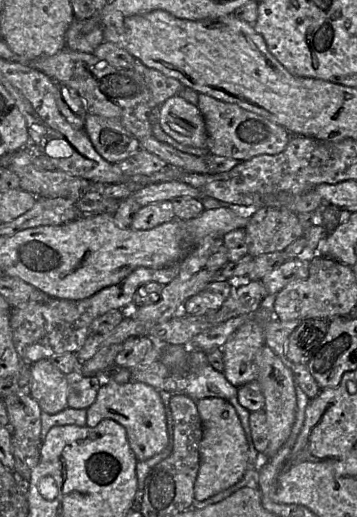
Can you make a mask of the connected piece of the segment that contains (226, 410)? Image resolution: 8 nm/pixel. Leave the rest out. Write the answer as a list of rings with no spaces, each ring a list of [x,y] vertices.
[[[219,397],[197,401],[203,425],[200,442],[200,469],[194,485],[194,498],[204,501],[239,482],[248,465],[248,442],[239,416],[231,403]]]

